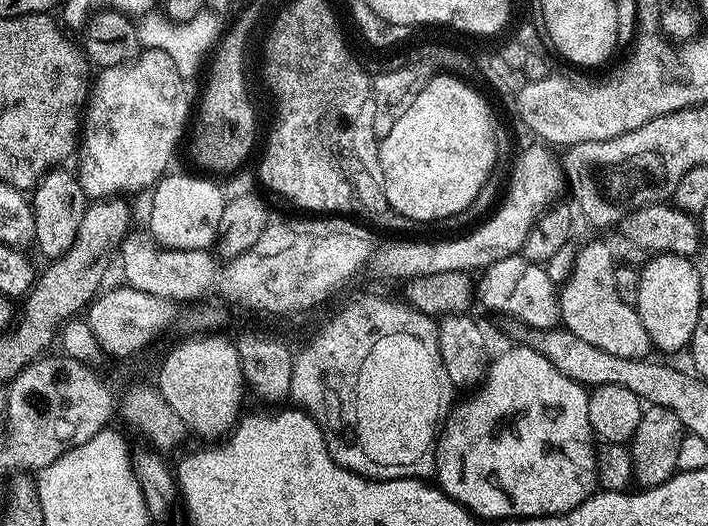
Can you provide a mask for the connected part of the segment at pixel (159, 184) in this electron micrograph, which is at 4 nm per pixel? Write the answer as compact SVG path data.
M165 174L157 180L150 195L152 205L148 208L146 228L157 244L178 250L208 250L215 245L226 195L214 181L200 176Z

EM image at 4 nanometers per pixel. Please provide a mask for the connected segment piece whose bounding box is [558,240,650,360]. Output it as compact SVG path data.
M592 240L584 244L576 252L572 260L572 269L568 277L558 288L558 301L560 303L560 319L563 327L569 332L578 334L582 342L590 342L590 346L598 346L598 350L606 350L606 354L614 354L618 358L638 360L649 355L650 345L646 326L642 326L642 318L638 315L633 305L622 302L618 298L618 286L614 286L614 274L618 267L618 260L612 257L612 248L600 240Z

